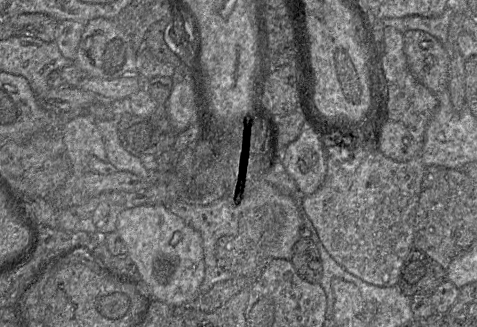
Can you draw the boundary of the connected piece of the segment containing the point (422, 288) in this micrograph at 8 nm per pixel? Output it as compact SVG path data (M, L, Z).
M412 248L401 268L398 287L409 297L431 296L446 280L445 268L423 251Z

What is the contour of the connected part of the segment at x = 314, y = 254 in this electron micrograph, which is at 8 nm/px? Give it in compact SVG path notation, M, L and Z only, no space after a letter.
M301 238L295 243L291 262L303 279L310 283L319 283L322 276L321 258L311 238Z

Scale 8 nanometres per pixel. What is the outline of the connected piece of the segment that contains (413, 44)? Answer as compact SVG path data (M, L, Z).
M420 30L404 32L404 53L413 76L434 94L448 89L449 56L432 35Z

